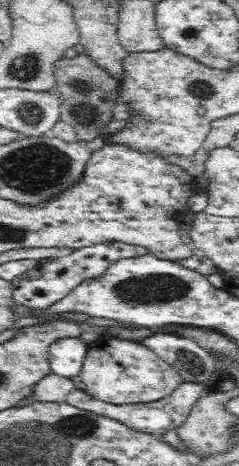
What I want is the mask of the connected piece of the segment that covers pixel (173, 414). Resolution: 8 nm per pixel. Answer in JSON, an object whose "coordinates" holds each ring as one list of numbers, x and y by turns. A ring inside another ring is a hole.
{"coordinates":[[183,382,172,391,172,394,156,400,156,402,147,402,140,404,110,404,104,402,98,398,94,398,91,394,88,394,85,389,74,388,66,397,66,402,74,408,81,408,87,412,92,412,94,415,108,417,112,420,117,420,122,424,128,426,128,428,137,430,138,432,145,432,156,437,160,437,163,432,170,429,177,429,183,422,184,419,190,413,192,405,195,400,207,393,210,390,202,384,196,384,194,382]]}

